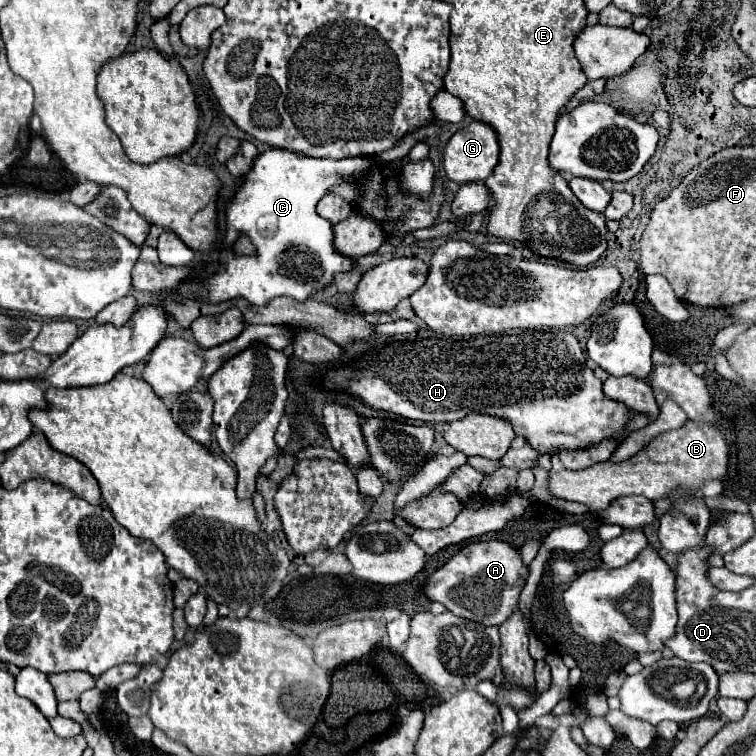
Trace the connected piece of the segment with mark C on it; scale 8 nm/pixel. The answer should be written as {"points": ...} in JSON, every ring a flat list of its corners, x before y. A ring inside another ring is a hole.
{"points":[[270,149,258,155,254,169,244,177,242,187,226,207,226,237,220,249,220,263,196,269,190,283,180,287,176,301,188,297,222,303,244,297,252,305,266,305,266,301,280,295,308,299,320,293,324,285,334,281,336,271,350,271,354,261,334,253,332,225,318,217,316,203,330,185,355,183,372,165,374,159,370,157,314,159,286,149],[242,233,256,245,256,257,234,255,232,243]]}

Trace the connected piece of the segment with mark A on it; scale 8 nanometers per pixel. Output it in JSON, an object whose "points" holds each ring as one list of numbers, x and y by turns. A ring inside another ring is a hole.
{"points":[[476,541,476,543,468,543,464,549,460,549,446,565,442,565,436,573,432,573,426,583,424,583,424,595,430,601,442,603,450,613,482,623,486,627,492,625,502,625,516,609,518,605,518,597,520,591,526,585,526,577,528,577,528,567,522,563,522,557,516,549,512,549,508,543,504,541]]}

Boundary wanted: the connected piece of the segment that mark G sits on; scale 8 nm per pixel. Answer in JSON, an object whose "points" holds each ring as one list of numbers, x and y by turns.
{"points":[[472,121,466,127,462,127,460,131,456,131,446,145,446,151,444,151,446,177,458,185,484,181,492,173,492,169,498,165,498,153,500,153,500,147,498,147,494,129,486,123]]}

